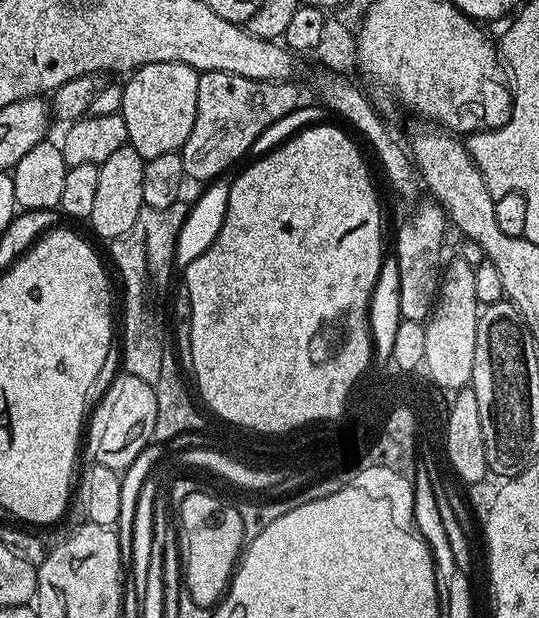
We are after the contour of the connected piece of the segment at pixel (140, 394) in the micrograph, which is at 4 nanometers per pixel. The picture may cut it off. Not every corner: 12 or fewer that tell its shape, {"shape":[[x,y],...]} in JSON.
{"shape":[[109,382],[86,424],[95,463],[123,470],[153,443],[155,391]]}

